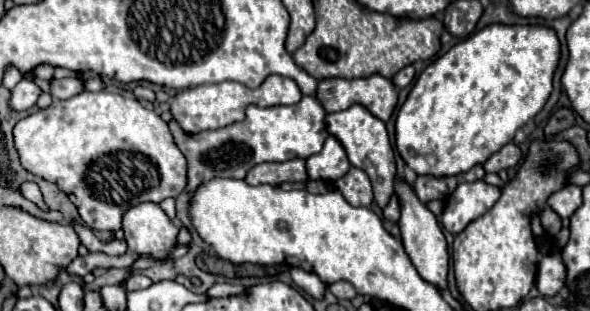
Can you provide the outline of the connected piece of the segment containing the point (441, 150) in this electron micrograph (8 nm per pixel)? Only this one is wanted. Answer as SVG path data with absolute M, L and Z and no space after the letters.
M491 24L471 34L431 62L415 80L395 120L397 152L417 176L457 176L475 164L483 164L501 146L511 142L515 132L545 106L553 90L551 82L557 64L559 40L551 28Z

